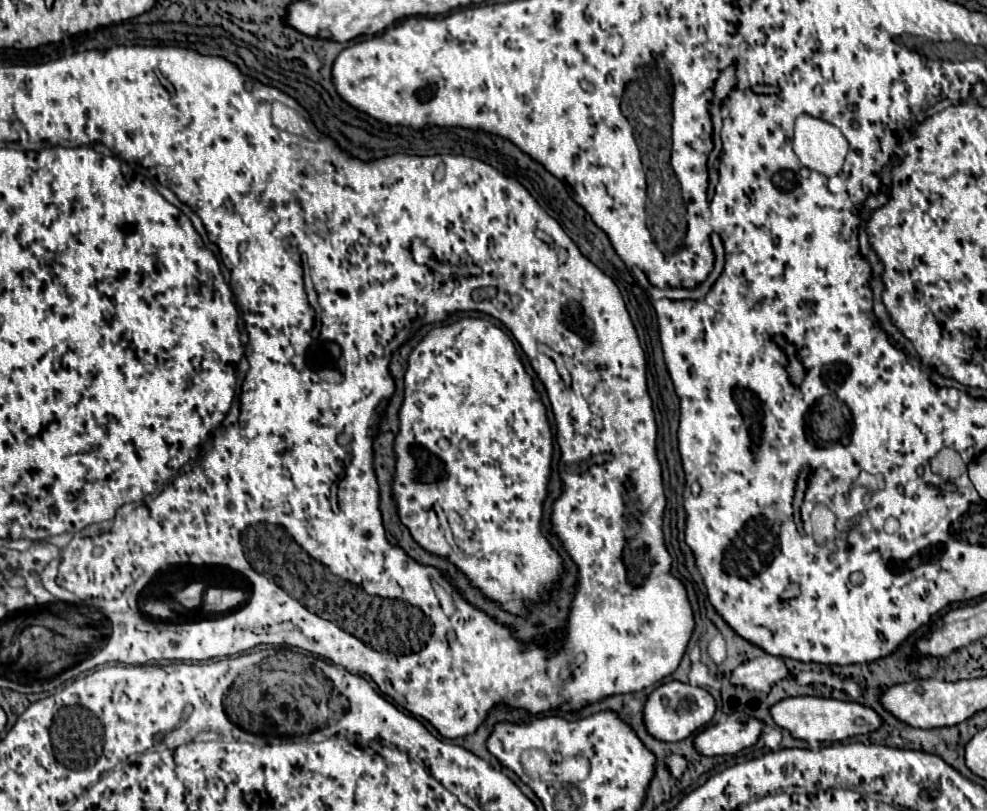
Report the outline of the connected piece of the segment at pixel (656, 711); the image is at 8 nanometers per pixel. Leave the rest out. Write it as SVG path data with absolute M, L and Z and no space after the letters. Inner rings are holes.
M670 681L656 687L644 703L644 725L646 731L660 741L682 741L694 731L702 729L714 715L716 701L702 687L692 687L682 681Z

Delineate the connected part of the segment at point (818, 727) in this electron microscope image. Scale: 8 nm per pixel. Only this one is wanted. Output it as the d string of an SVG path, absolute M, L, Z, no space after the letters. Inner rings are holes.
M790 697L782 699L770 707L770 715L774 723L786 731L794 739L802 739L808 743L814 741L842 741L846 737L854 737L860 733L872 733L880 727L882 719L870 707L862 707L858 703L838 701L838 699L822 699L822 697Z

